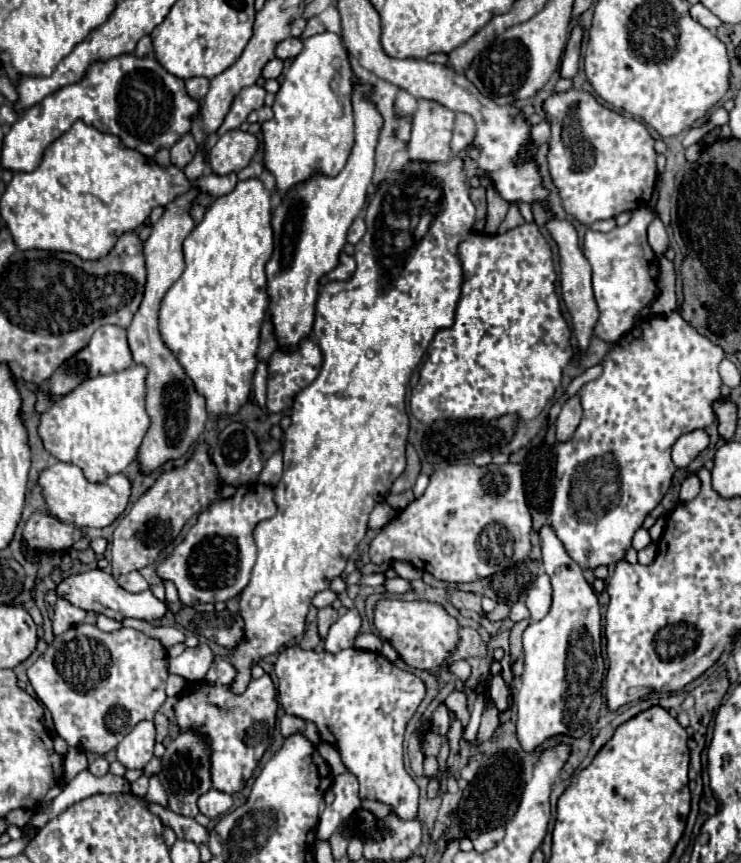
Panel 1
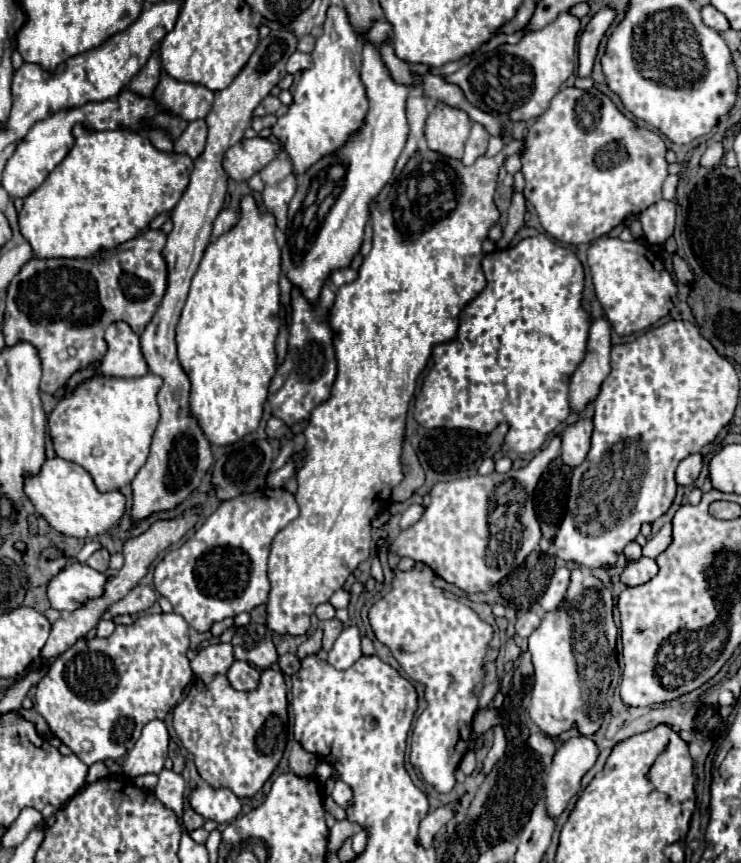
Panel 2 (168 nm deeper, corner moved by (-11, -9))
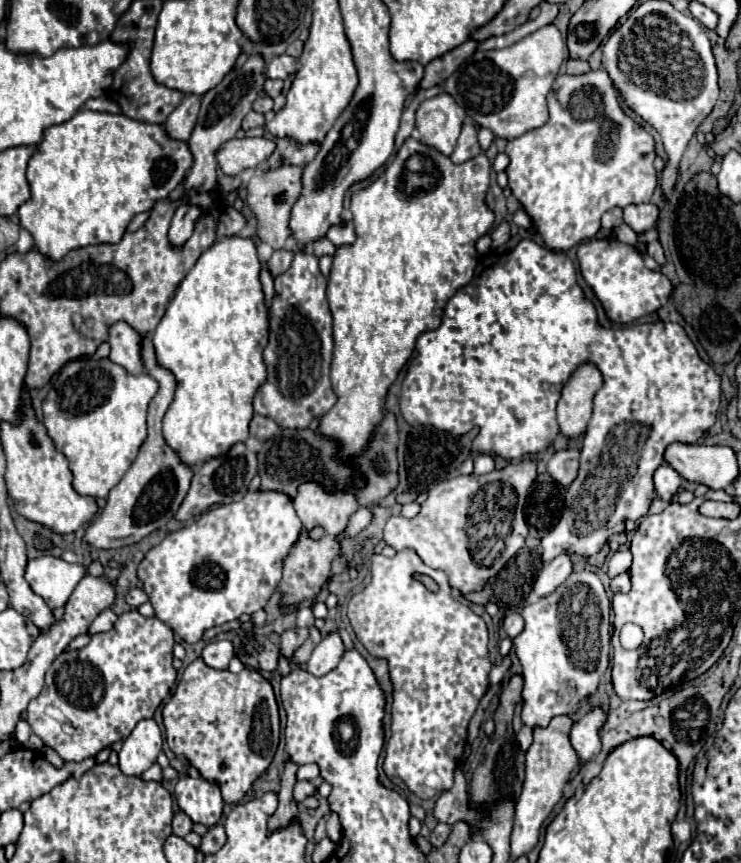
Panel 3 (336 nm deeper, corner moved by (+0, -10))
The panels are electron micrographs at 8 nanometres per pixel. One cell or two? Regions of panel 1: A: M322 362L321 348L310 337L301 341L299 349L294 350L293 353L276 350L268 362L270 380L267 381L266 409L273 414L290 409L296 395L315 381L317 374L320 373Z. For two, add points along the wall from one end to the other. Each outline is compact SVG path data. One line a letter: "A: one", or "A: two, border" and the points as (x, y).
A: one

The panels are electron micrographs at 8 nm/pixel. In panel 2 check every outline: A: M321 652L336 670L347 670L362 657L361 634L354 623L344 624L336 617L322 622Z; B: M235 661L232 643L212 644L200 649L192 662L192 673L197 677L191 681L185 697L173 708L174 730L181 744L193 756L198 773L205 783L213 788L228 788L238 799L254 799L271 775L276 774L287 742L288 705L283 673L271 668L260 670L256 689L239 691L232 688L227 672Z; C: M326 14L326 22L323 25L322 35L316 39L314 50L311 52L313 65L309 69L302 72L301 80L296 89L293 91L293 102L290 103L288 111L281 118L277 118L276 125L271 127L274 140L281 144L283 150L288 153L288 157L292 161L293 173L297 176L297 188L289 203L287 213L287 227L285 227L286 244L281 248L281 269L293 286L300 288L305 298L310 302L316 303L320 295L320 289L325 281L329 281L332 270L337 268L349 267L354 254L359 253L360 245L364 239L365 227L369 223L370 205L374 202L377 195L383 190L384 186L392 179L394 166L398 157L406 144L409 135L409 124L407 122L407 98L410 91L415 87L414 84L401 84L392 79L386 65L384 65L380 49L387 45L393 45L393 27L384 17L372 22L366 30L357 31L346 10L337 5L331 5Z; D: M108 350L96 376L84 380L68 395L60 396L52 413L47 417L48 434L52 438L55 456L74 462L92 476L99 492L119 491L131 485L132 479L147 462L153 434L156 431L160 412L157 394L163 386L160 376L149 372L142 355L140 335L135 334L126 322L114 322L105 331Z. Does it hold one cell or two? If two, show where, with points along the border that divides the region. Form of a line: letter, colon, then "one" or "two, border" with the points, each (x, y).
A: two, border (346, 625), (335, 638), (326, 654)
B: two, border (226, 674), (218, 673), (207, 682), (197, 678)
C: two, border (358, 32), (360, 79), (368, 102), (363, 122), (342, 145), (297, 176)
D: two, border (148, 370), (145, 374), (134, 377), (119, 377), (97, 373)

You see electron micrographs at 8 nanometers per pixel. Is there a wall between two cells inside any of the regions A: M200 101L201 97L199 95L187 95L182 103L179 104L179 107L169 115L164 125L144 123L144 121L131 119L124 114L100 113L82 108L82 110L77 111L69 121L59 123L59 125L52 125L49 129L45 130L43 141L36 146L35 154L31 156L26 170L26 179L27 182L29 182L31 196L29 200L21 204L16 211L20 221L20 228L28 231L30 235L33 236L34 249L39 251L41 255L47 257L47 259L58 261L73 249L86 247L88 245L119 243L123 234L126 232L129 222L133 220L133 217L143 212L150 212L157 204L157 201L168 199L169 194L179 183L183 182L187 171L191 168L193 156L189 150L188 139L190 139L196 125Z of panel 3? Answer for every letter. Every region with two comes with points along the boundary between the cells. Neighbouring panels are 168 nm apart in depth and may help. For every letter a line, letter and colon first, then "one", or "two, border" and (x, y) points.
A: two, border (164, 125), (164, 132), (168, 136), (187, 142)

